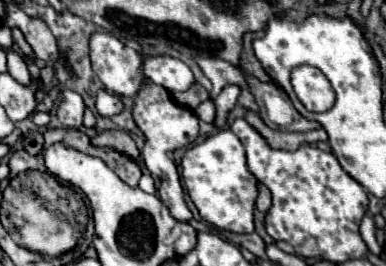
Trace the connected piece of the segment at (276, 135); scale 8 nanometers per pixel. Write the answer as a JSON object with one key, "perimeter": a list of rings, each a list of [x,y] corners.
{"perimeter":[[[254,111],[246,113],[248,123],[266,139],[266,143],[272,149],[284,149],[284,151],[296,151],[302,143],[318,143],[327,141],[328,135],[323,128],[308,132],[280,131],[280,129],[270,129]]]}

